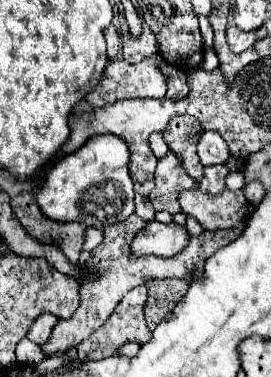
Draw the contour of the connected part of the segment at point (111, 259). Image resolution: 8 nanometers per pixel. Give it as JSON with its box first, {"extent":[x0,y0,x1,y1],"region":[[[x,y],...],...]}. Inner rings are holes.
{"extent":[41,214,241,358],"region":[[[131,214],[127,220],[105,228],[105,240],[93,250],[91,262],[87,262],[87,264],[95,264],[99,278],[95,278],[95,282],[81,286],[81,292],[79,292],[81,306],[77,308],[77,312],[69,320],[57,322],[57,326],[51,332],[51,338],[47,340],[47,344],[41,346],[45,358],[67,352],[67,350],[75,348],[77,344],[81,344],[85,338],[89,338],[99,326],[103,326],[107,322],[107,318],[111,316],[113,308],[123,298],[123,294],[129,292],[131,288],[139,286],[143,280],[147,280],[147,278],[185,278],[189,282],[199,280],[203,276],[203,262],[213,252],[217,252],[219,248],[223,248],[225,244],[235,240],[239,236],[241,228],[225,230],[225,232],[207,232],[205,230],[199,236],[191,236],[187,248],[183,252],[179,252],[179,256],[173,256],[173,258],[159,258],[159,256],[135,258],[129,252],[129,242],[133,240],[135,232],[139,232],[139,216],[137,214]]]}

